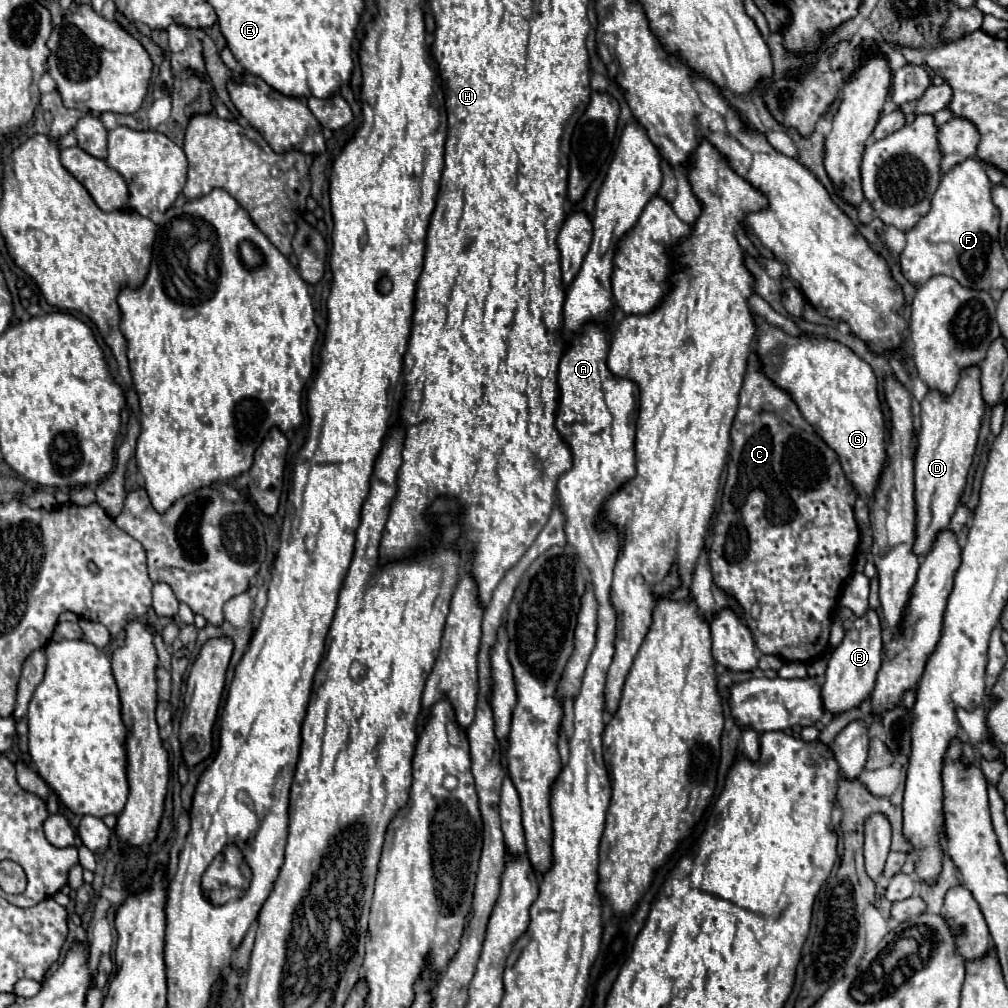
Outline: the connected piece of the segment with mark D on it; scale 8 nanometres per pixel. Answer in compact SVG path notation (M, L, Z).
M970 367L962 373L954 393L942 397L938 391L930 391L920 403L920 431L916 441L916 541L914 553L926 555L940 531L944 531L960 505L960 497L966 487L966 477L974 459L980 421L984 415L984 401L980 393L980 369Z

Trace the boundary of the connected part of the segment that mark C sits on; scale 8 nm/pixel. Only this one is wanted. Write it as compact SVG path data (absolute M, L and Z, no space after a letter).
M756 353L750 355L750 367L748 367L746 377L744 377L744 385L742 385L742 391L740 391L738 413L734 417L730 437L732 437L732 453L730 453L730 461L728 461L728 477L726 477L722 505L720 505L720 511L716 515L716 525L714 525L712 545L710 545L710 569L712 569L714 583L740 603L740 607L744 609L744 621L754 635L756 647L764 655L776 655L776 657L780 657L782 661L788 661L788 663L790 661L802 661L802 663L812 661L812 659L816 659L816 657L820 657L828 651L828 637L830 637L834 609L836 609L836 603L838 603L838 597L840 597L840 587L854 571L852 569L854 567L854 557L856 557L858 543L860 543L860 533L858 533L858 525L854 521L854 511L852 511L852 503L856 501L854 487L846 479L846 475L840 467L838 455L814 433L812 425L808 421L804 421L802 413L798 411L798 407L790 399L790 395L786 391L778 389L764 373L760 373Z

